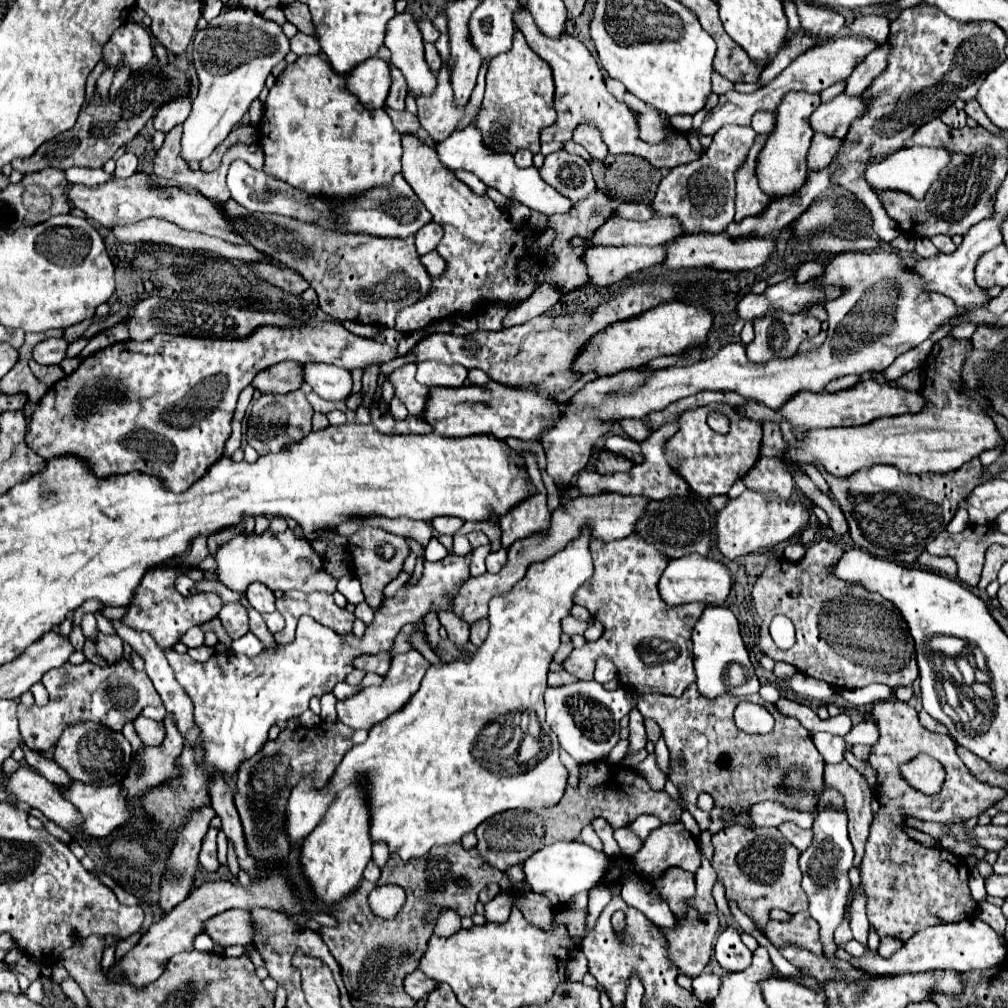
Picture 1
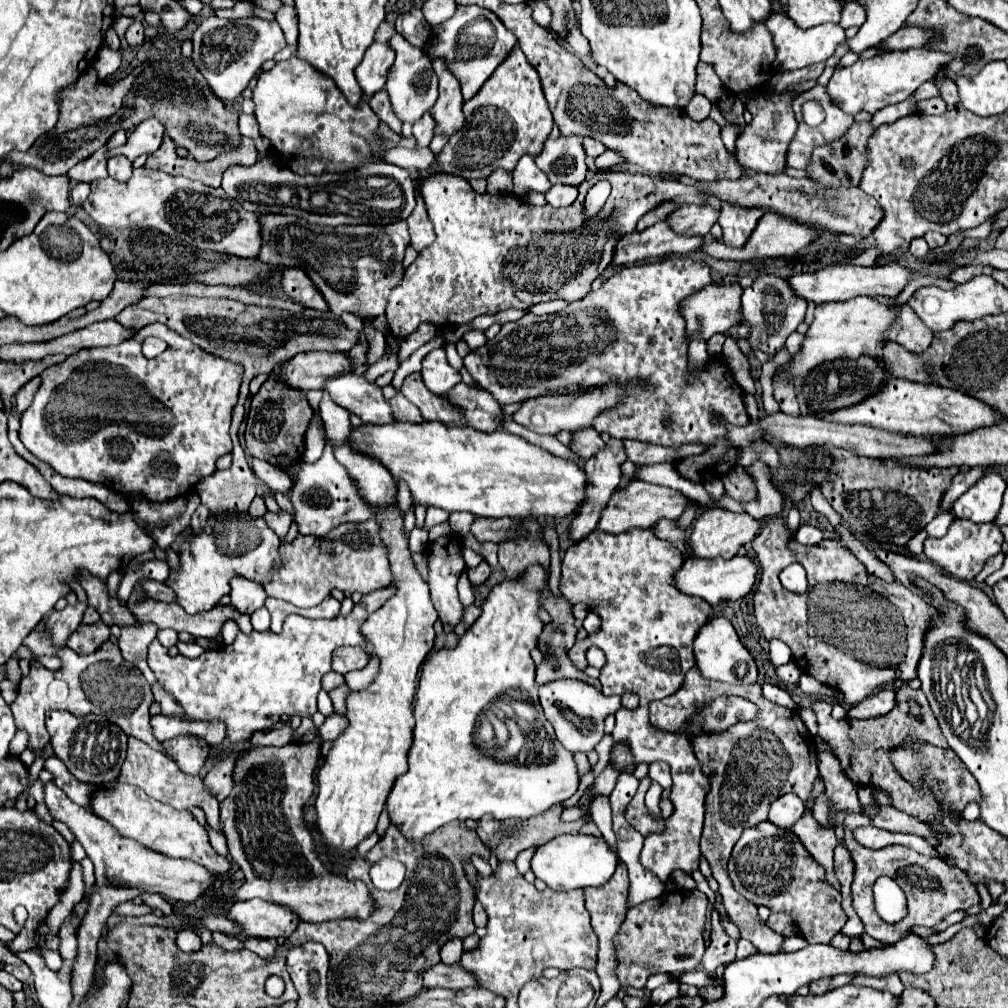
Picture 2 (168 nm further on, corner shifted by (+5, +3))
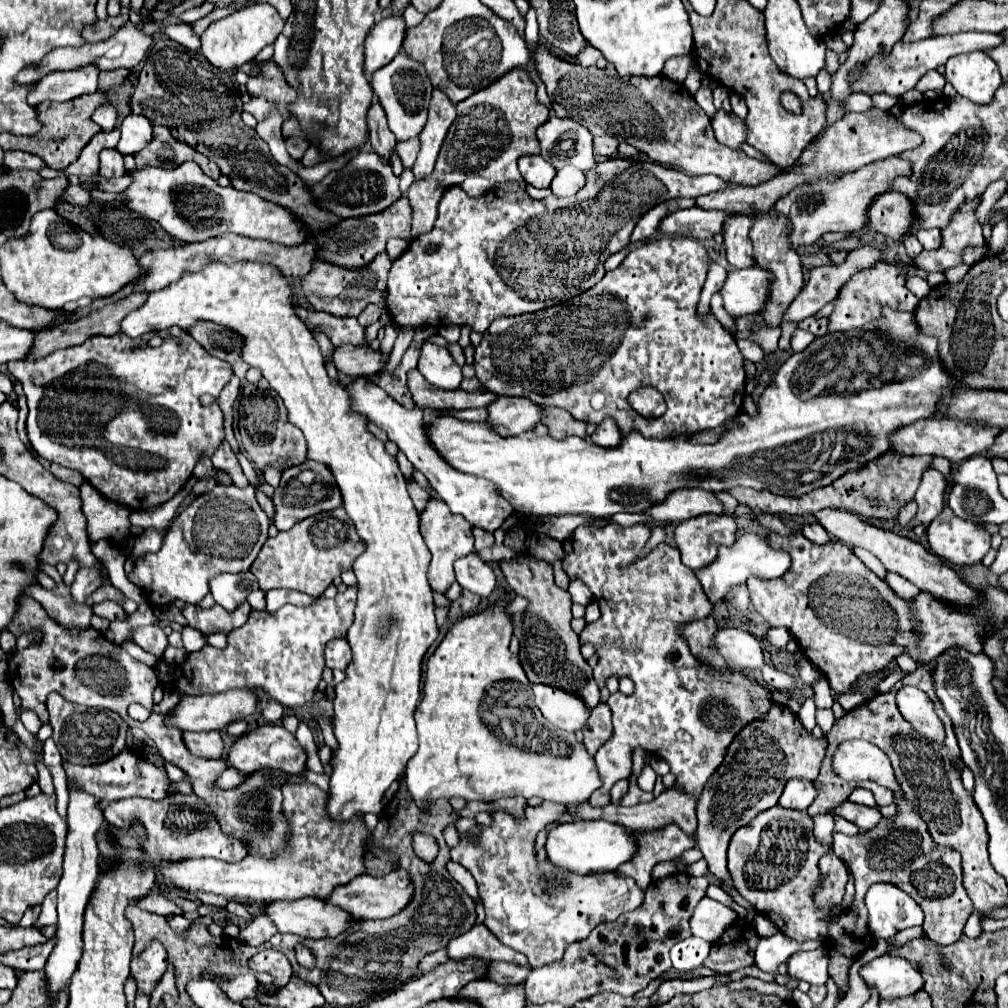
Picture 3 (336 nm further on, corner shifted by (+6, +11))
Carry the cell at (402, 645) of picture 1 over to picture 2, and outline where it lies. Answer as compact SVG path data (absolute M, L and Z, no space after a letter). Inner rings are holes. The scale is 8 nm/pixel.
M373 656L371 662L369 662L363 670L359 670L359 672L349 672L349 674L345 676L347 686L353 688L353 690L365 688L365 686L369 684L369 680L375 678L375 672L377 672L377 670L379 670L379 660L375 660L375 656Z

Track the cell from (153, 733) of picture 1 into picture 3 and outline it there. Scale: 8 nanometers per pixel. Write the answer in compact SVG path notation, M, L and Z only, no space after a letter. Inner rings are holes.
M230 690L230 692L222 692L222 694L208 694L208 696L182 696L180 704L174 708L174 714L166 718L168 724L178 726L182 730L190 730L190 732L208 732L208 730L224 730L230 722L236 720L244 720L246 716L254 714L258 710L258 696L254 696L252 692L244 690Z

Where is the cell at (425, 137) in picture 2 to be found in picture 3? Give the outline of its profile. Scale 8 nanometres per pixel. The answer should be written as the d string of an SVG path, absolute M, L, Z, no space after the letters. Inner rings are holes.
M418 138L396 144L396 154L398 154L398 158L400 158L400 162L402 162L404 170L406 170L406 168L412 168L412 164L414 164L414 160L416 160L418 150L420 150L420 142L418 142Z

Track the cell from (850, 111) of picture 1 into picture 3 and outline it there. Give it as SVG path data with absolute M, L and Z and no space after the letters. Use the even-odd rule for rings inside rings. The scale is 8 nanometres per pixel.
M990 32L944 34L944 36L932 36L932 38L918 40L918 42L910 42L910 44L898 42L888 56L874 56L870 60L870 64L866 64L862 68L862 72L852 82L852 90L854 92L864 92L864 94L870 94L870 96L876 94L876 92L886 92L890 96L902 96L904 92L912 90L914 84L928 70L934 70L934 68L946 64L946 60L950 56L956 56L956 54L962 54L962 52L988 50L988 48L996 48L998 44L1002 44L1002 38L998 34L990 34Z

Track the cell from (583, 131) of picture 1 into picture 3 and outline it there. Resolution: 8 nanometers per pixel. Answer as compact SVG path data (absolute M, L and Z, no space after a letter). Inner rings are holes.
M610 136L594 138L594 152L604 158L614 158L618 154L618 140L614 140Z

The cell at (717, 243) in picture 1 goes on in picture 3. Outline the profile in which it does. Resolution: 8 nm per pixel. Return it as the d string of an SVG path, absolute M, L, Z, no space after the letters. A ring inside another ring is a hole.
M886 158L866 164L866 168L858 168L858 172L848 172L846 176L838 176L838 180L816 180L814 184L802 184L802 188L794 188L790 196L782 196L774 204L774 208L784 214L792 222L790 240L796 248L814 244L826 232L858 232L868 224L866 210L874 202L874 196L892 190L892 180L898 176L910 176L912 164L904 158Z

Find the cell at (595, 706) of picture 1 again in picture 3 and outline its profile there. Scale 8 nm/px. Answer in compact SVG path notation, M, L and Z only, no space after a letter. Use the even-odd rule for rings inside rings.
M534 684L532 690L534 690L534 704L542 712L542 716L556 728L566 732L576 732L584 728L590 710L578 696L544 684Z

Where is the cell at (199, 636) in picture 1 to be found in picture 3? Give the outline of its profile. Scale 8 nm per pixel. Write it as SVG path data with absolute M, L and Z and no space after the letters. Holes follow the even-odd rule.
M152 624L152 626L140 626L140 628L134 628L132 630L132 642L138 644L140 648L144 648L146 652L162 658L166 646L168 646L168 640L166 640L166 634L160 626Z

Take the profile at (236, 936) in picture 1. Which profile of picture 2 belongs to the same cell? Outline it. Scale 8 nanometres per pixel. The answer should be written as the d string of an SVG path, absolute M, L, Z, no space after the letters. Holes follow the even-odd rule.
M259 898L235 902L229 906L225 916L241 928L243 936L249 938L289 938L299 924L297 916L287 908Z

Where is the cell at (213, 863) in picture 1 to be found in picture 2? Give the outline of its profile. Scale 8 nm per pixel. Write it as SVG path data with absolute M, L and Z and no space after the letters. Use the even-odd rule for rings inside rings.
M115 782L115 788L99 788L99 792L95 792L95 796L91 796L89 810L93 814L97 814L99 818L103 818L105 822L109 822L123 838L137 840L139 844L143 844L155 852L161 852L169 858L195 860L197 864L203 864L203 868L207 868L209 872L215 872L215 874L227 874L227 870L231 868L229 860L219 856L211 848L205 826L201 826L191 816L191 812L175 810L167 804L147 798L141 788L135 788L135 786L129 786L123 782Z

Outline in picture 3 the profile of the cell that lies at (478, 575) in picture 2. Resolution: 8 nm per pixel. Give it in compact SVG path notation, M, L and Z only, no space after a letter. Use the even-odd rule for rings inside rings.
M476 552L458 558L454 562L454 572L456 572L456 582L464 590L470 590L482 598L488 598L496 586L496 576L492 568L486 562L482 562Z

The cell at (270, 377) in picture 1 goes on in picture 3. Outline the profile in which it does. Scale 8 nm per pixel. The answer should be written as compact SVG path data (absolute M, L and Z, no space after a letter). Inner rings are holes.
M340 346L334 350L334 364L338 372L348 376L374 376L384 370L388 356L372 346Z

